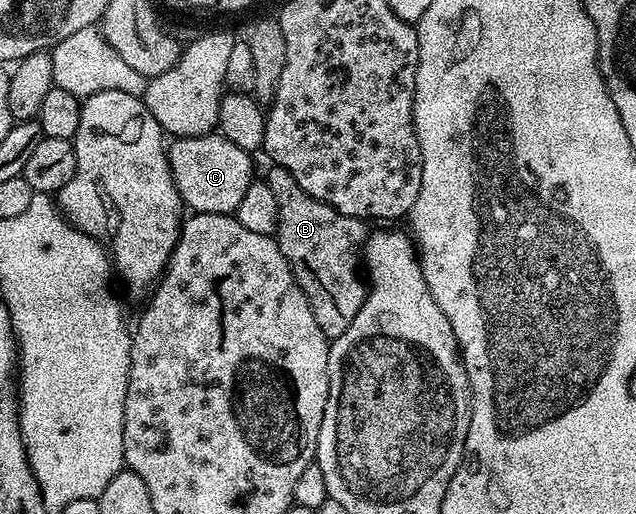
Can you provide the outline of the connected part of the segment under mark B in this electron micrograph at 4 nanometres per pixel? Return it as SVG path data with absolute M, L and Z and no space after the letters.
M271 164L269 168L270 170L264 173L264 179L268 187L272 187L272 195L276 195L278 208L276 240L280 251L290 265L296 283L304 291L312 307L312 315L316 315L316 323L320 323L320 331L324 331L327 339L344 335L344 331L352 327L352 319L356 319L368 292L367 282L360 272L360 254L368 236L367 222L360 217L344 215L328 203L308 195L308 191L304 191L304 187L300 187L300 183L296 183L296 179L292 179L292 175L284 167Z

